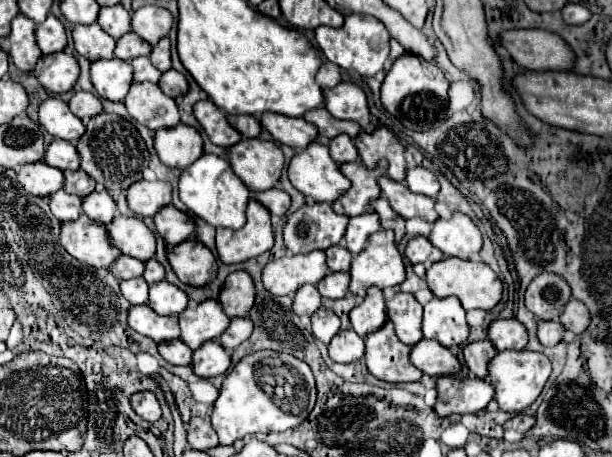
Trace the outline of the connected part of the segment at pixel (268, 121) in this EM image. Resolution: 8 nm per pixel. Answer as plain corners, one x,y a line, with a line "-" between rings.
265,112
261,114
259,122
275,138
275,142
287,144
291,148
307,148
309,142
317,138
317,128
303,118
289,118
283,114

